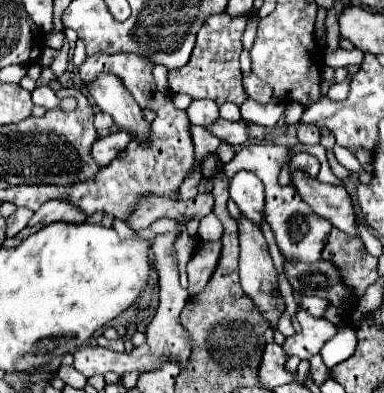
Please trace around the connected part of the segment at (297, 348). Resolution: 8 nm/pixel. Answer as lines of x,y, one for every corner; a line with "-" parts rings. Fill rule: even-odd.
303,308
297,310
297,320
303,330
285,340
283,350
287,352
287,356
299,356
301,360
311,360
311,356
319,354
321,346
339,332
335,324
327,322
325,318
315,318

